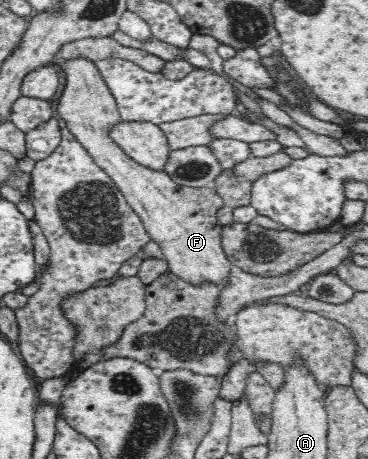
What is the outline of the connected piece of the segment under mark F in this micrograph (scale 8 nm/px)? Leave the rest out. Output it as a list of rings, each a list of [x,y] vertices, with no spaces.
[[[78,56],[58,66],[64,72],[66,84],[58,100],[57,113],[95,163],[116,183],[126,202],[140,217],[151,241],[162,250],[169,270],[190,284],[213,282],[218,289],[224,287],[226,276],[230,276],[234,266],[222,247],[223,226],[216,217],[225,205],[224,199],[212,185],[198,188],[180,185],[164,171],[142,166],[124,154],[108,135],[108,130],[123,118],[95,61]]]

